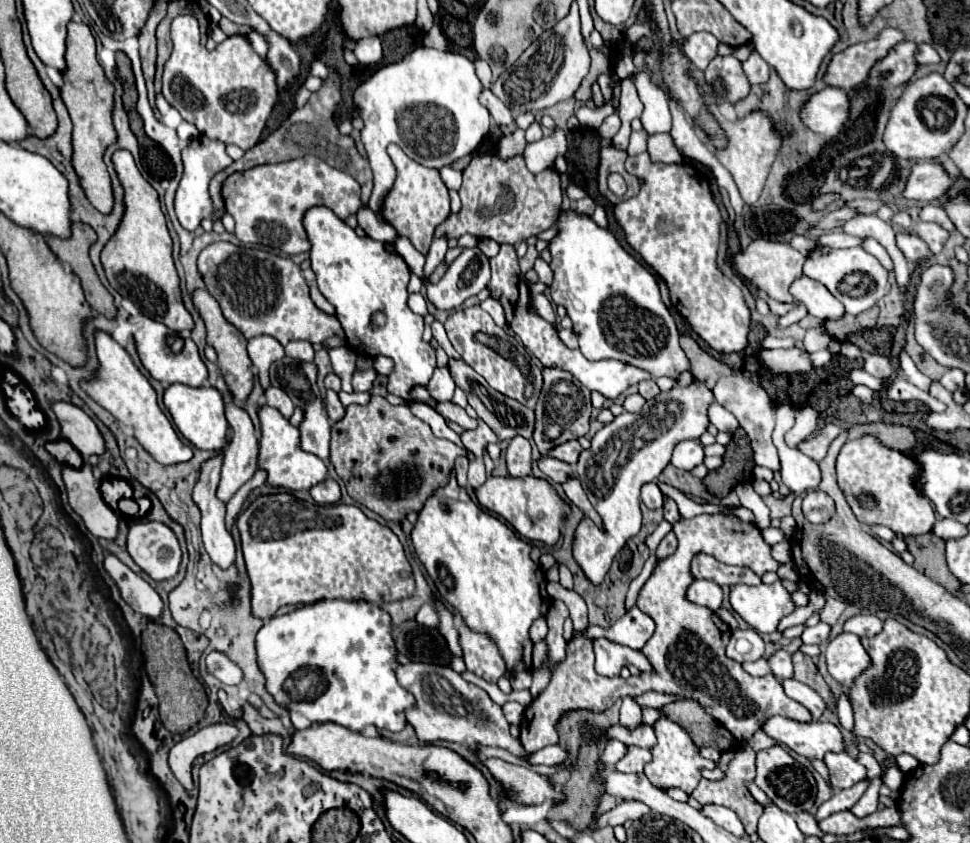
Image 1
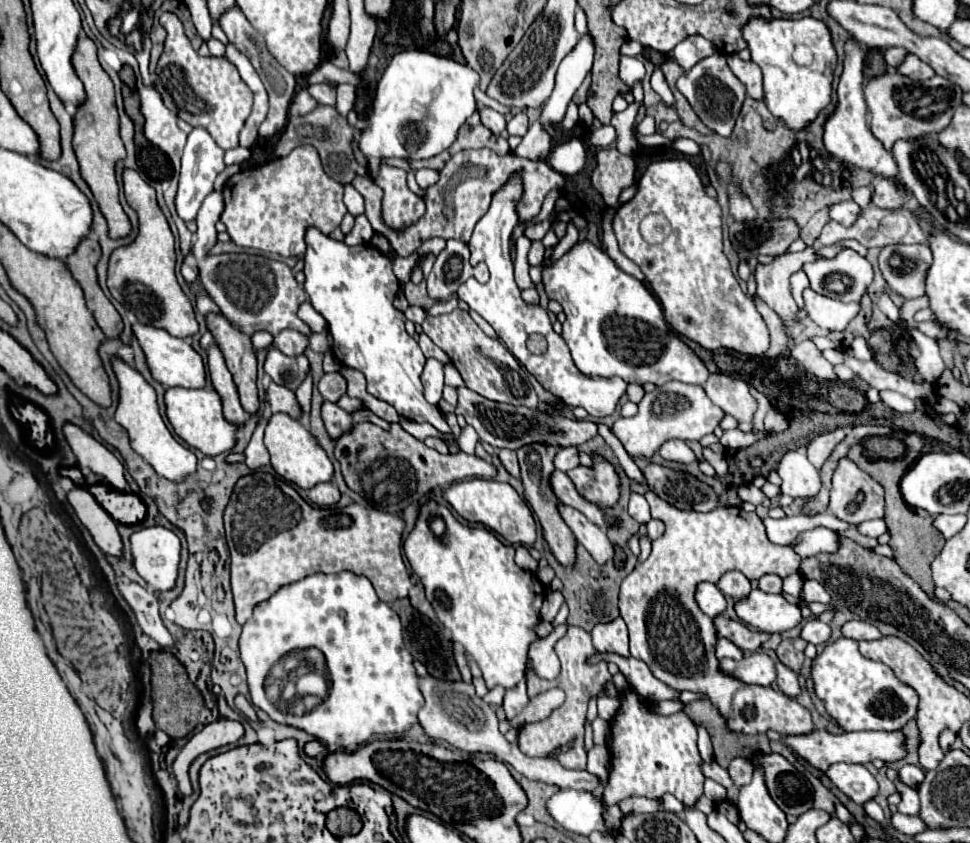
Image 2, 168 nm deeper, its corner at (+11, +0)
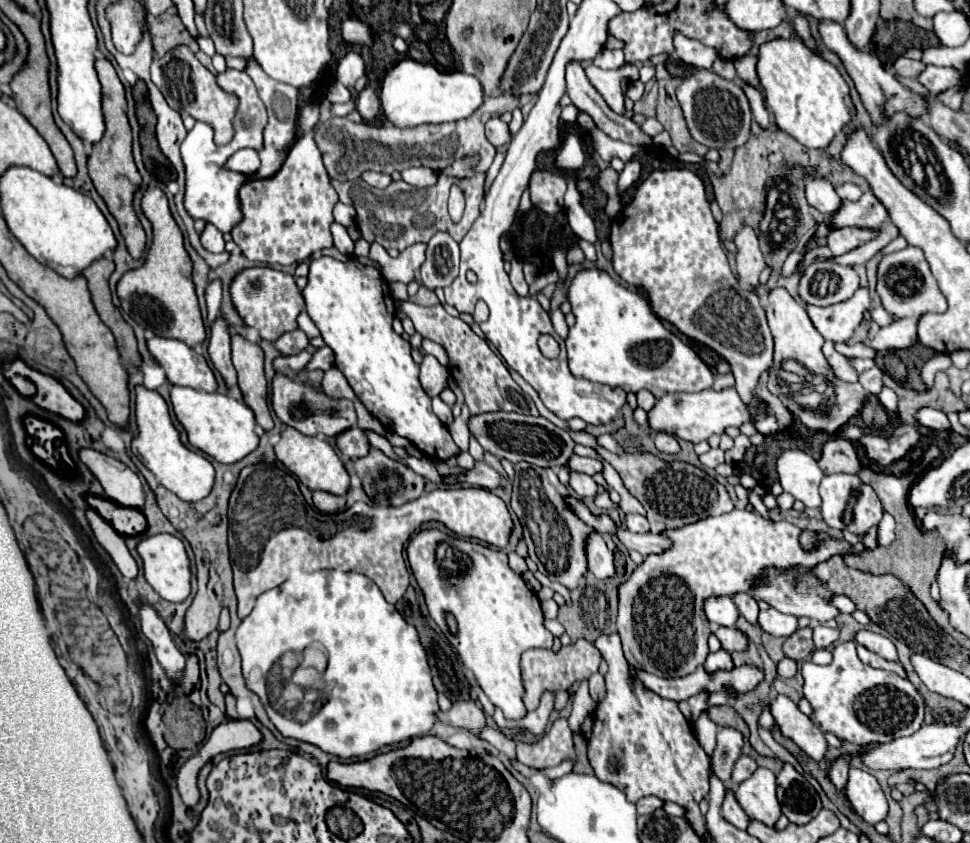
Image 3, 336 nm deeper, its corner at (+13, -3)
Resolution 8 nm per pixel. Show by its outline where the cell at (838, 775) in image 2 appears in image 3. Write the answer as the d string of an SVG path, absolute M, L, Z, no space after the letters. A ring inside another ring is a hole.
M850 768L848 780L844 786L844 794L854 806L854 810L868 822L876 824L886 818L888 804L880 790L880 784L872 774L860 768Z

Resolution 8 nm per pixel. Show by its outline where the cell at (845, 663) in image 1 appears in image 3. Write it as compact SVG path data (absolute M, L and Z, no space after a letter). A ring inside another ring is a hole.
M856 642L838 644L832 656L832 662L826 666L804 662L800 670L804 676L804 698L814 706L812 722L816 722L820 730L828 730L840 740L864 746L910 736L922 726L924 698L910 680L860 662L856 656Z

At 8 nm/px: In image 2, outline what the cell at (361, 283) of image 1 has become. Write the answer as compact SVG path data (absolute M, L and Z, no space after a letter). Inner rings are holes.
M314 227L306 233L306 245L304 289L312 307L328 321L328 331L334 339L334 357L344 367L362 371L368 383L368 393L390 403L398 415L416 423L430 423L440 433L450 433L440 409L424 399L420 375L426 357L418 343L406 333L404 313L392 305L400 285L392 273L388 257L372 245L350 247L334 241Z

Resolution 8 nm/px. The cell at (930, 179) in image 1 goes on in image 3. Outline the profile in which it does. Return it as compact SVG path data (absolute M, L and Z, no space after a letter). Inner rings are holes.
M866 190L858 202L844 202L842 208L828 220L834 224L834 228L878 228L888 220L888 210L884 204L880 204L880 200L876 200L872 190Z

